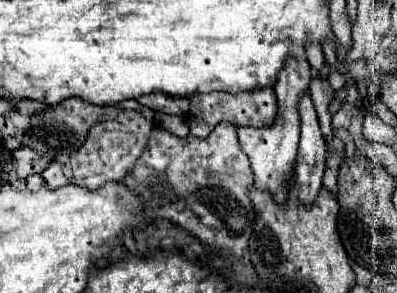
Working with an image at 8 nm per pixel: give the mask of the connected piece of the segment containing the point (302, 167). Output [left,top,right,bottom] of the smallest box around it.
[295,93,327,205]

